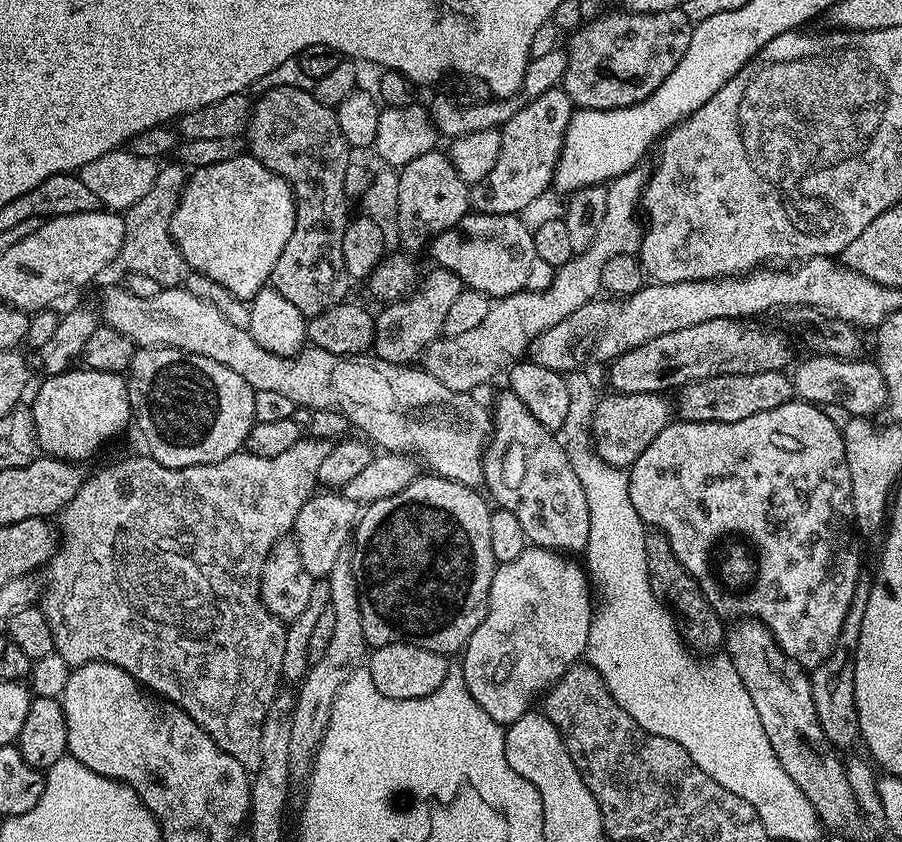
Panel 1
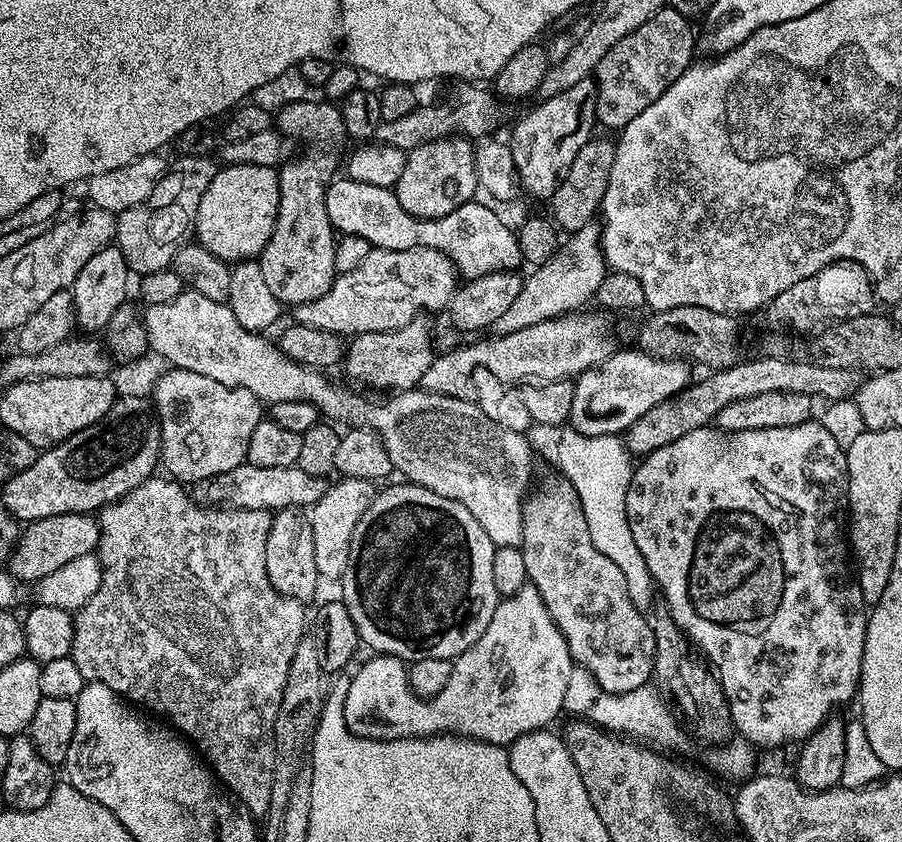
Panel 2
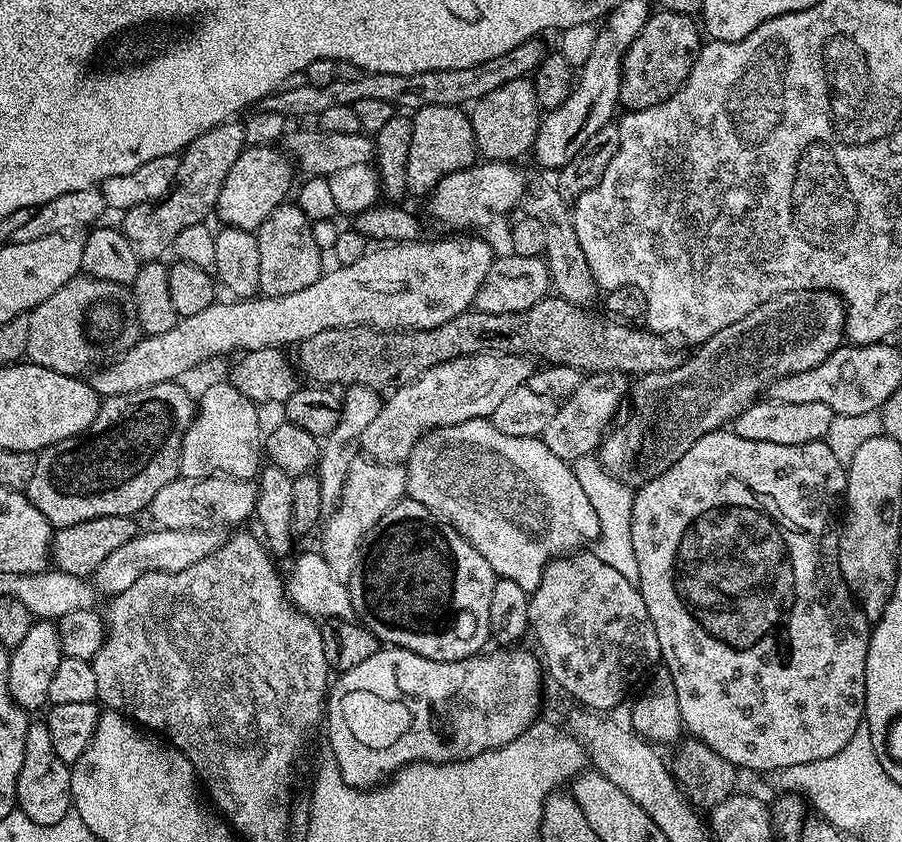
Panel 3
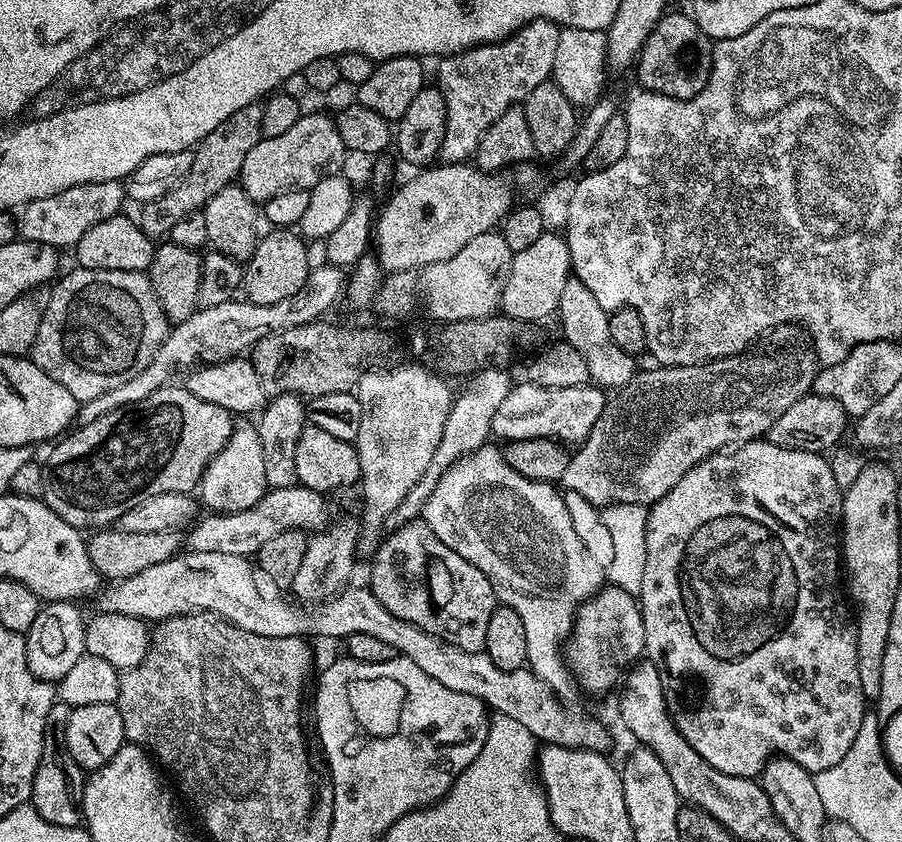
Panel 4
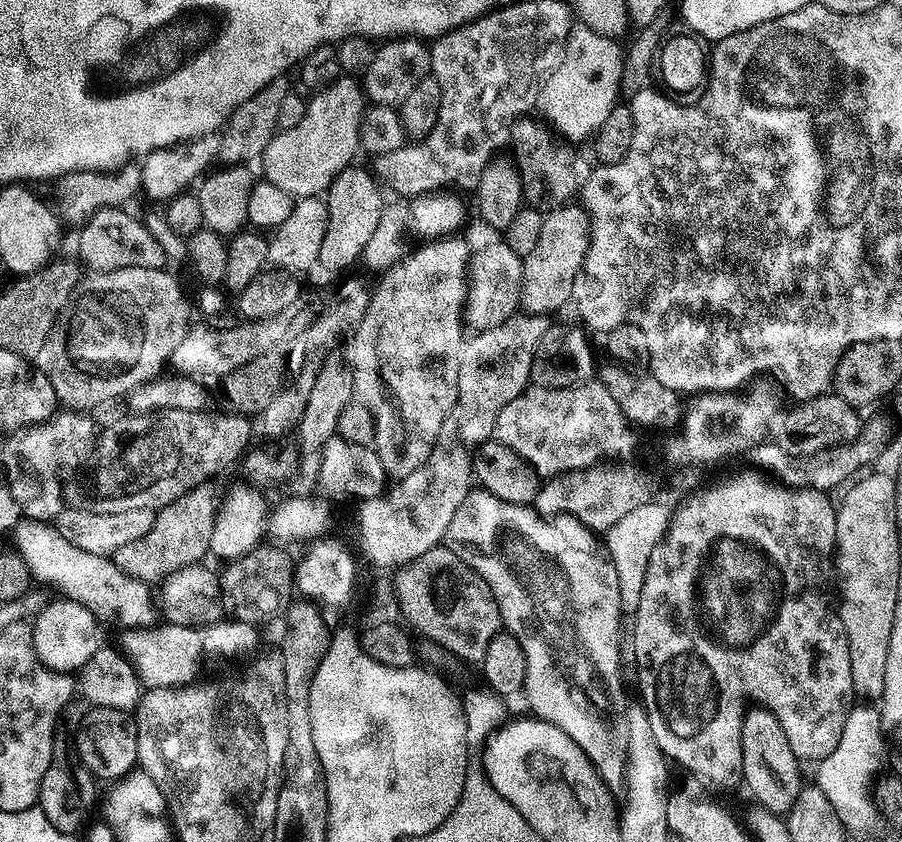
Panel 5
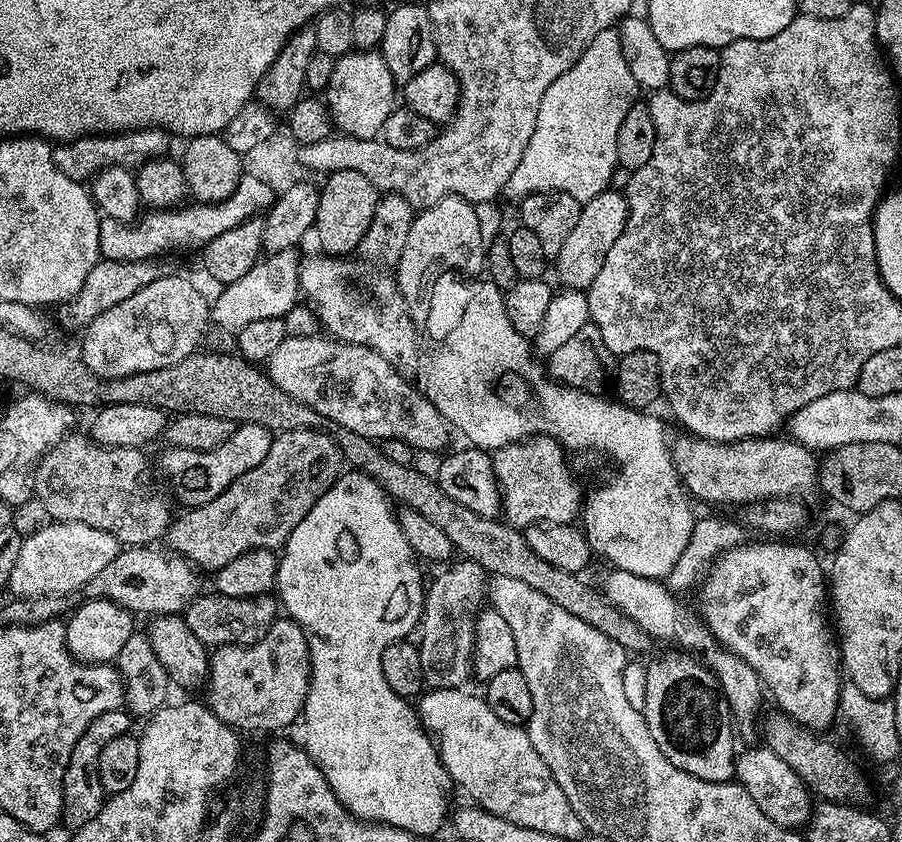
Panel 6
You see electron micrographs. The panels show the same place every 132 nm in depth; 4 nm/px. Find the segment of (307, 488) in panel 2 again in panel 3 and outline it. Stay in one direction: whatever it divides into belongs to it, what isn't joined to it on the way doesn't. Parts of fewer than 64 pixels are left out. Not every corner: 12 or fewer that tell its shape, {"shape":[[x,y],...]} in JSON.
{"shape":[[232,476],[166,482],[157,529],[235,529],[257,485]]}

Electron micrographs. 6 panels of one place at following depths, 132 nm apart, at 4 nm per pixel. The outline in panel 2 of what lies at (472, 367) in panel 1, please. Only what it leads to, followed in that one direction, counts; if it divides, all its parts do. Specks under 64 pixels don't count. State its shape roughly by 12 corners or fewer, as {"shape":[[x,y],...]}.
{"shape":[[595,223],[535,265],[496,336],[583,309],[606,274]]}

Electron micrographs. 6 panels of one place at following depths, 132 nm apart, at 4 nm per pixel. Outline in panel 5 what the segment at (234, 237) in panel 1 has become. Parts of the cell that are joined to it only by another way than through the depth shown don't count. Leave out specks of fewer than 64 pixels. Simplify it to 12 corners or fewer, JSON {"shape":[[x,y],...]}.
{"shape":[[342,74],[277,131],[263,179],[327,193],[361,151],[361,81]]}

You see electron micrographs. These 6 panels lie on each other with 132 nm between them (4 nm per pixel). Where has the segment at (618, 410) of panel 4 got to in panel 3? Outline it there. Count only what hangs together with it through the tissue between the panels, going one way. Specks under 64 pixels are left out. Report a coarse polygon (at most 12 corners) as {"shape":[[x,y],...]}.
{"shape":[[790,290],[630,388],[598,459],[670,470],[775,380],[845,343],[846,305]]}

